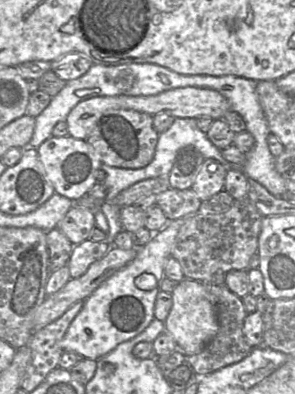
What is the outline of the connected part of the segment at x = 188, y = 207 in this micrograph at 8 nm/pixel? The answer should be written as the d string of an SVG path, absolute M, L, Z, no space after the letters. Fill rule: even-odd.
M167 188L156 195L156 205L162 209L169 221L193 215L202 210L203 204L191 188Z

